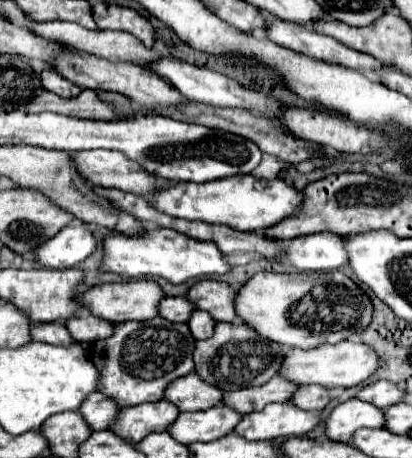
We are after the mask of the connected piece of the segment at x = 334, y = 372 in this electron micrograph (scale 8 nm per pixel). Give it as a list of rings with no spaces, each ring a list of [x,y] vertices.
[[[342,341],[336,345],[320,345],[316,349],[292,349],[288,357],[284,357],[284,377],[298,383],[318,383],[324,387],[354,387],[370,379],[378,369],[382,367],[382,359],[378,353],[366,345],[366,343],[354,343],[354,341]]]

